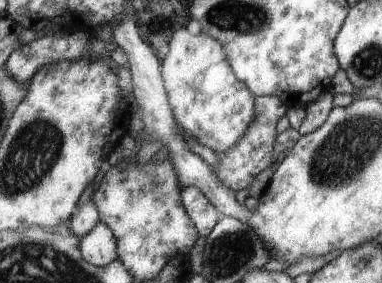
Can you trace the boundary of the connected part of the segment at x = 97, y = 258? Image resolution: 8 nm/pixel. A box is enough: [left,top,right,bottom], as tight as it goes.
[79,222,118,266]

